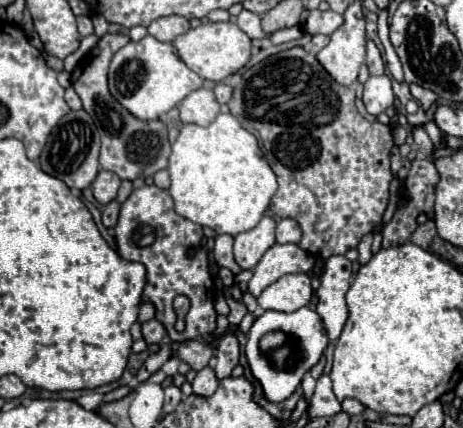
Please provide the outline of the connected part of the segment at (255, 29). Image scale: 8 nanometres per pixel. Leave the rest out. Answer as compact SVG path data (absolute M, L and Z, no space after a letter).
M243 9L241 15L237 17L237 25L249 39L263 39L265 37L265 33L261 31L261 25L259 25L259 15L255 15L255 13L249 13Z

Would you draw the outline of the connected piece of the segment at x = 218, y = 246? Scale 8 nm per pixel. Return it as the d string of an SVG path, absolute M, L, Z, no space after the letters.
M217 235L215 237L215 249L213 249L215 263L219 267L227 267L233 273L239 273L241 267L233 259L233 237L231 235Z

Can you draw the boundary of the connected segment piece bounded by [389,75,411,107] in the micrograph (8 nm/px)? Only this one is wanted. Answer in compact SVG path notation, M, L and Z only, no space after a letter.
M389 75L391 77L391 83L393 83L393 91L395 91L395 95L397 95L397 99L401 101L401 107L405 107L405 103L411 99L411 93L409 93L409 85L403 81L403 83L399 83L397 79L393 79L393 75Z

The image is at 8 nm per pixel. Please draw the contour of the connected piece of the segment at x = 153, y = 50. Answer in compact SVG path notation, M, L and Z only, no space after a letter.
M145 35L141 41L129 41L115 53L109 65L109 91L113 99L141 121L159 119L199 87L203 87L203 79L179 59L175 47L157 41L153 35Z

